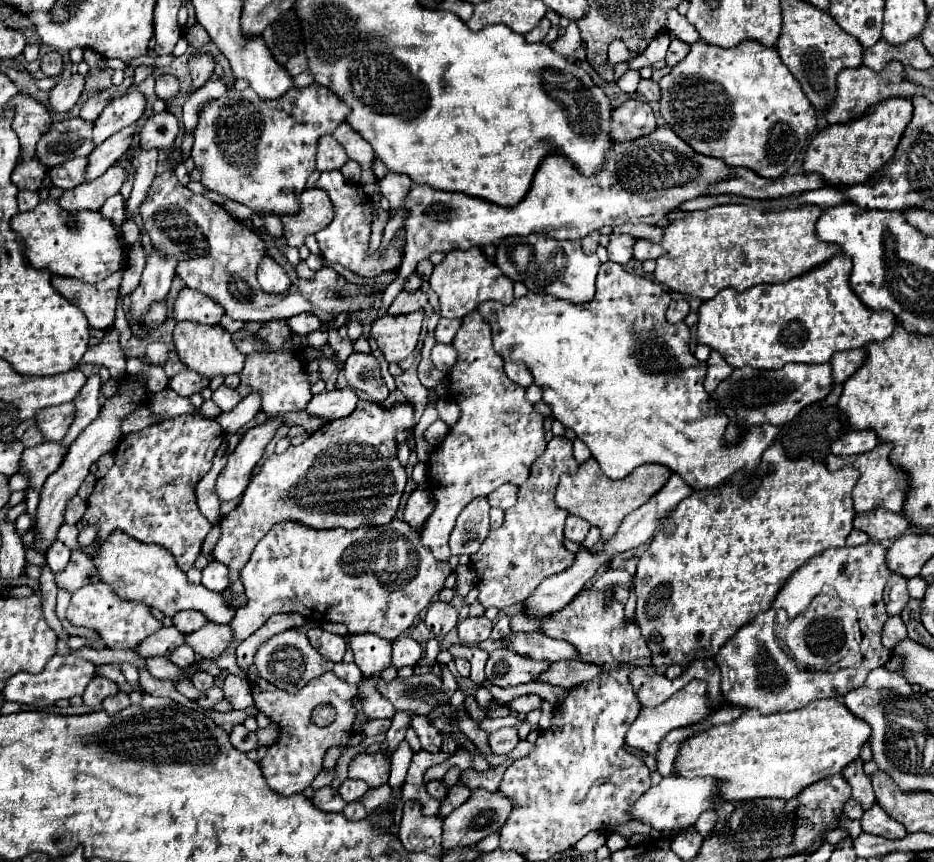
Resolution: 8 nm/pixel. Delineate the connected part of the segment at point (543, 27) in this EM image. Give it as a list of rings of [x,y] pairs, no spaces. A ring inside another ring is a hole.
[[[543,17],[543,19],[539,21],[539,25],[525,35],[525,39],[527,39],[529,43],[539,43],[539,41],[545,39],[545,35],[549,33],[549,29],[551,29],[551,23],[549,23],[547,17]]]

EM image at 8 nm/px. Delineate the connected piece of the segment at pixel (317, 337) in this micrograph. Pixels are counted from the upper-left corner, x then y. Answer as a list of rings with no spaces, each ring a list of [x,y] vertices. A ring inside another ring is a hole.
[[[328,327],[325,331],[317,330],[307,335],[308,345],[313,348],[322,348],[328,342]]]

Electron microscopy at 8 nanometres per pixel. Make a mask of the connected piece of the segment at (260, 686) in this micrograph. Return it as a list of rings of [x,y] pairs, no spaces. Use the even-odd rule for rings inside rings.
[[[327,671],[325,675],[311,679],[299,693],[287,693],[265,679],[257,679],[251,683],[253,701],[257,709],[261,709],[271,721],[275,721],[281,727],[279,739],[269,747],[269,757],[261,759],[259,765],[269,787],[281,795],[295,795],[303,793],[315,775],[321,771],[323,755],[333,745],[347,745],[351,733],[353,733],[353,721],[355,721],[355,709],[351,705],[351,699],[357,695],[357,685],[347,685],[339,677],[335,677],[333,671]],[[317,705],[331,705],[335,709],[336,717],[333,725],[319,727],[313,723],[311,713]]]

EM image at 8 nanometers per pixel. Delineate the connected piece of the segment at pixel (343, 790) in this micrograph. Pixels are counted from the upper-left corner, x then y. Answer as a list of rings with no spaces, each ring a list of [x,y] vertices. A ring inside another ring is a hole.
[[[345,779],[337,791],[339,791],[339,795],[349,803],[349,801],[357,801],[359,797],[363,797],[363,795],[369,791],[369,787],[367,787],[365,781]]]

